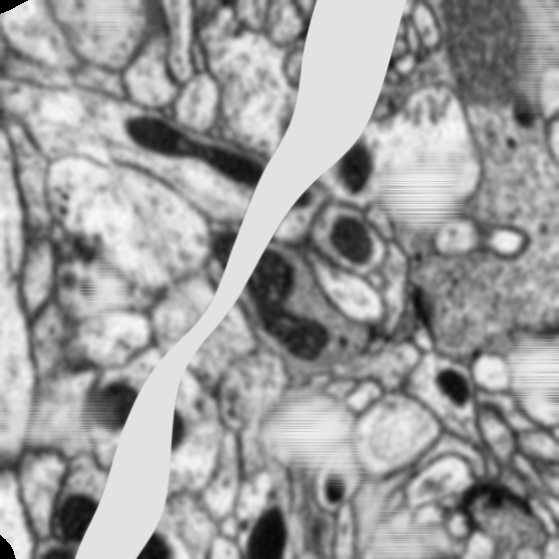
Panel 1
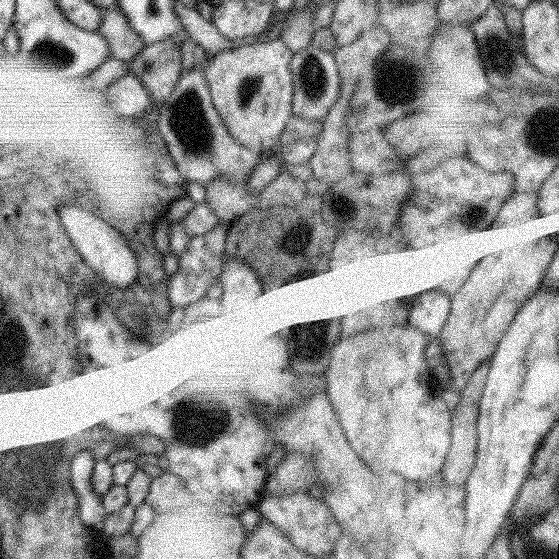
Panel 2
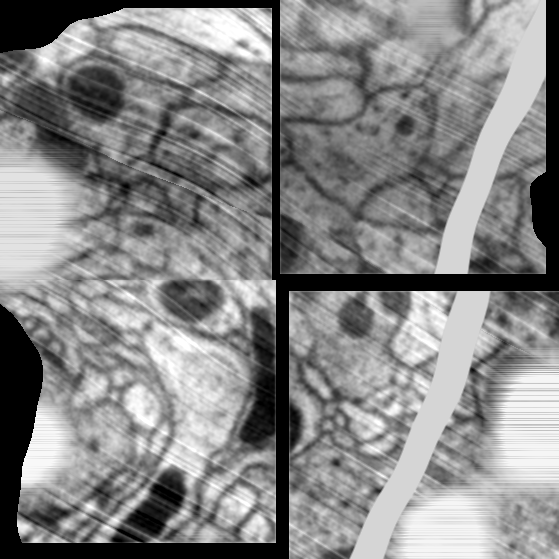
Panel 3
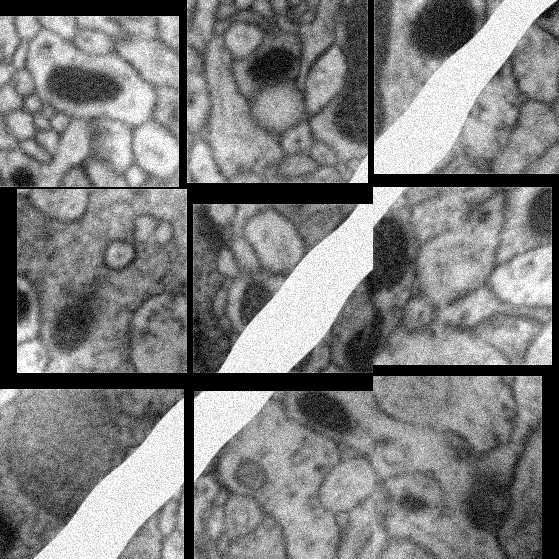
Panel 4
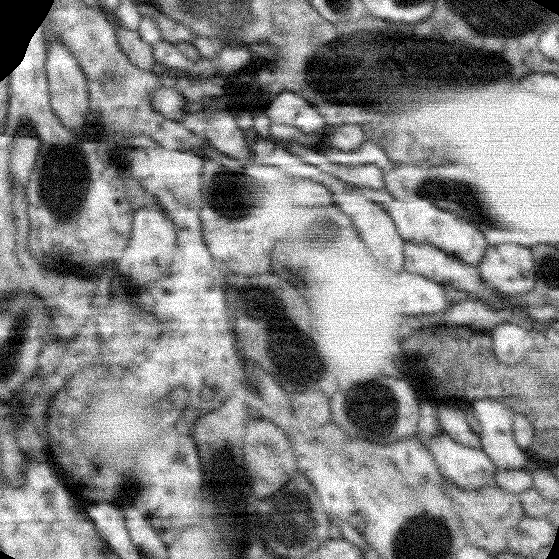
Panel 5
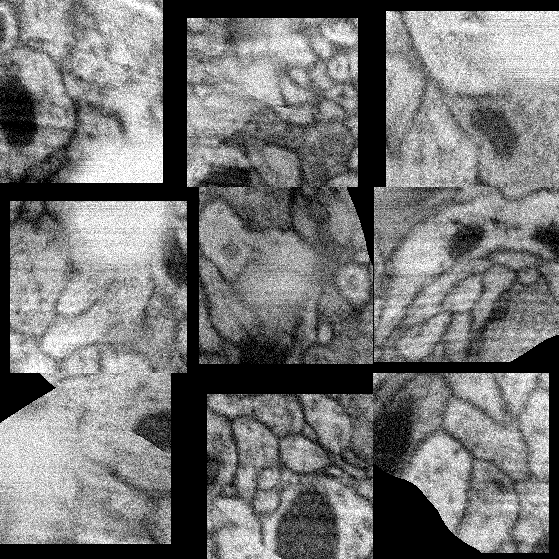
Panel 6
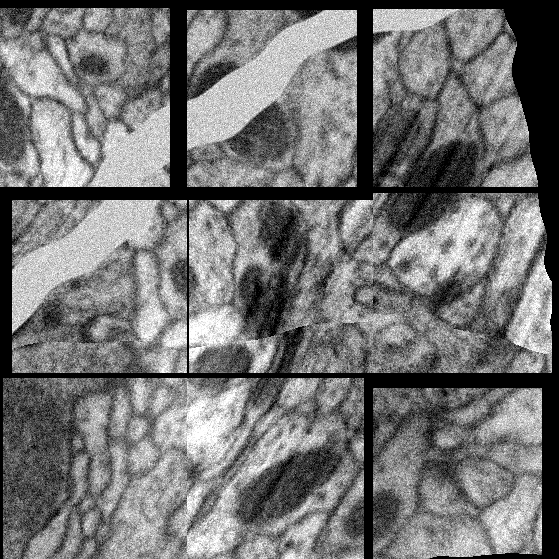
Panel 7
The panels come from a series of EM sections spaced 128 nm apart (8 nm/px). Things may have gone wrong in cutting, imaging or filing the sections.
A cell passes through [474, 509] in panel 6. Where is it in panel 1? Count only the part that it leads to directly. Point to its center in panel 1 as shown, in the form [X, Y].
[38, 472]

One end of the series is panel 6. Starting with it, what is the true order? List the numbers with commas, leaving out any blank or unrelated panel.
6, 3, 2, 1, 4, 7, 5

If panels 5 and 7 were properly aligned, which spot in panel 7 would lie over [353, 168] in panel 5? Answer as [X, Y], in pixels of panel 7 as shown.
[62, 223]

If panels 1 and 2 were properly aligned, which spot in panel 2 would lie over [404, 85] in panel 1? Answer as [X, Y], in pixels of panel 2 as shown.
[133, 448]

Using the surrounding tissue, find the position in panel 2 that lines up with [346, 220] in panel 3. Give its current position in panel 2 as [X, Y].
[335, 361]

